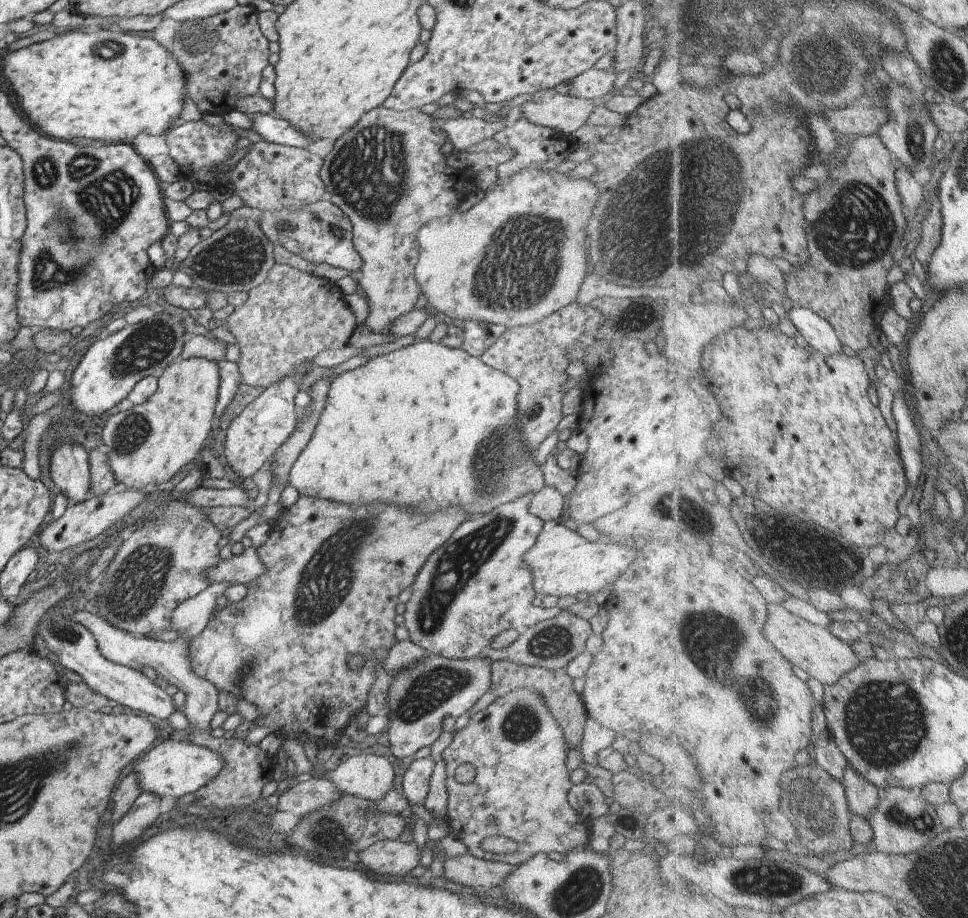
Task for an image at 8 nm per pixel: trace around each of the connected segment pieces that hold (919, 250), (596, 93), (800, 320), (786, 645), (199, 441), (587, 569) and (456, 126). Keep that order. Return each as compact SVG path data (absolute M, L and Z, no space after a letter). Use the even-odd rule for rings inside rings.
M932 208L921 223L923 223L923 238L918 246L912 249L912 252L928 271L933 253L942 241L942 226L944 225L942 210Z
M589 68L571 79L567 94L581 99L602 101L611 90L613 80L615 74L611 71Z
M801 305L793 306L787 313L788 319L809 345L827 356L841 353L841 339L837 338L834 326L826 318Z
M770 603L768 608L768 621L764 628L767 640L771 641L793 665L805 670L823 686L841 681L843 676L861 664L862 660L851 650L851 646L841 642L840 638L831 634L825 627L789 612L781 603Z
M197 356L179 357L157 376L155 393L145 403L133 405L131 410L111 416L103 424L99 437L107 446L107 462L115 482L127 489L154 489L154 484L166 483L182 466L198 459L207 432L213 428L218 384L218 368L212 361Z
M559 520L542 522L537 538L537 544L529 554L523 556L523 562L529 566L531 585L535 595L572 596L593 594L605 586L611 586L617 575L620 575L633 560L633 552L615 544L589 542L576 532L565 528Z
M462 114L459 118L444 121L439 131L445 139L451 142L453 150L464 152L471 146L493 137L506 124L505 120L488 122Z

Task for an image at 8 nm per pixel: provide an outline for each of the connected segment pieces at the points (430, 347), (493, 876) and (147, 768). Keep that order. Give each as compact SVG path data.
M417 340L399 350L373 356L364 365L331 377L327 394L325 394L325 404L317 418L317 424L313 426L311 438L303 446L303 450L299 450L299 456L289 468L286 477L288 485L293 486L300 496L323 498L332 502L341 502L343 505L365 505L373 500L379 500L387 504L419 504L419 508L415 508L419 514L433 514L449 506L459 506L461 510L465 510L465 516L470 518L483 514L489 515L492 509L507 504L507 500L511 502L523 494L539 492L544 485L542 471L533 462L534 456L529 456L529 452L523 454L525 450L521 450L521 442L519 442L521 438L515 428L517 426L515 424L517 390L519 390L517 384L509 378L507 373L501 373L487 366L479 357L473 357L461 348L449 348L431 340Z
M468 853L457 858L446 855L443 858L444 877L453 883L469 886L469 889L476 886L489 890L497 888L513 868L515 865L477 859Z
M181 739L163 740L151 746L147 752L142 752L128 769L133 770L137 784L145 792L151 792L153 796L161 799L178 799L185 794L197 792L201 786L207 786L207 782L211 782L219 774L219 770L223 770L223 766L227 766L227 762L223 762L217 752Z

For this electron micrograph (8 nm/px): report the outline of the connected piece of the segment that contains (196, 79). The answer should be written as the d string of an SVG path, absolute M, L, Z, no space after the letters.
M236 5L227 12L201 18L199 20L185 21L174 25L175 38L171 44L171 54L177 58L179 66L187 76L187 96L195 104L199 113L216 114L223 116L235 106L239 98L257 95L260 84L260 76L263 68L269 65L268 41L259 31L257 23L258 11L252 6Z

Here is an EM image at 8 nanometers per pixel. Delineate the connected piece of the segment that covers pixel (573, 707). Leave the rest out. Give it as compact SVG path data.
M497 661L492 663L491 669L491 689L494 689L499 696L507 694L511 690L527 688L533 692L539 692L547 704L547 710L564 728L567 748L580 746L581 737L587 714L584 712L580 694L577 694L572 688L573 679L569 678L564 669L547 670L537 666L515 665L511 661Z

